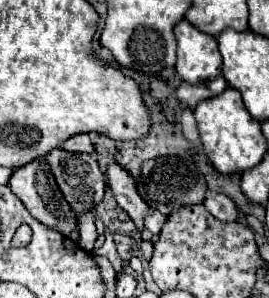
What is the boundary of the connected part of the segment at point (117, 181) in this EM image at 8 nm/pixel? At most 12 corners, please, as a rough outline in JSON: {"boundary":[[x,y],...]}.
{"boundary":[[114,161],[106,177],[118,205],[144,229],[150,207],[138,195],[134,177]]}

